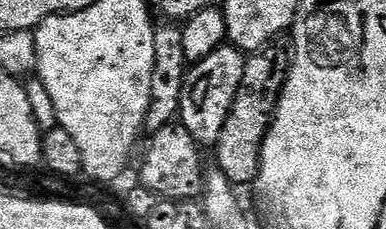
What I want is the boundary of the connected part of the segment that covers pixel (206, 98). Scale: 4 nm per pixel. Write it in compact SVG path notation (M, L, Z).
M225 43L219 49L210 51L206 59L195 62L184 74L178 121L186 127L186 131L190 131L197 145L215 147L218 143L218 135L222 135L222 127L226 127L226 119L234 107L238 87L242 87L242 75L246 71L247 62L244 50Z

